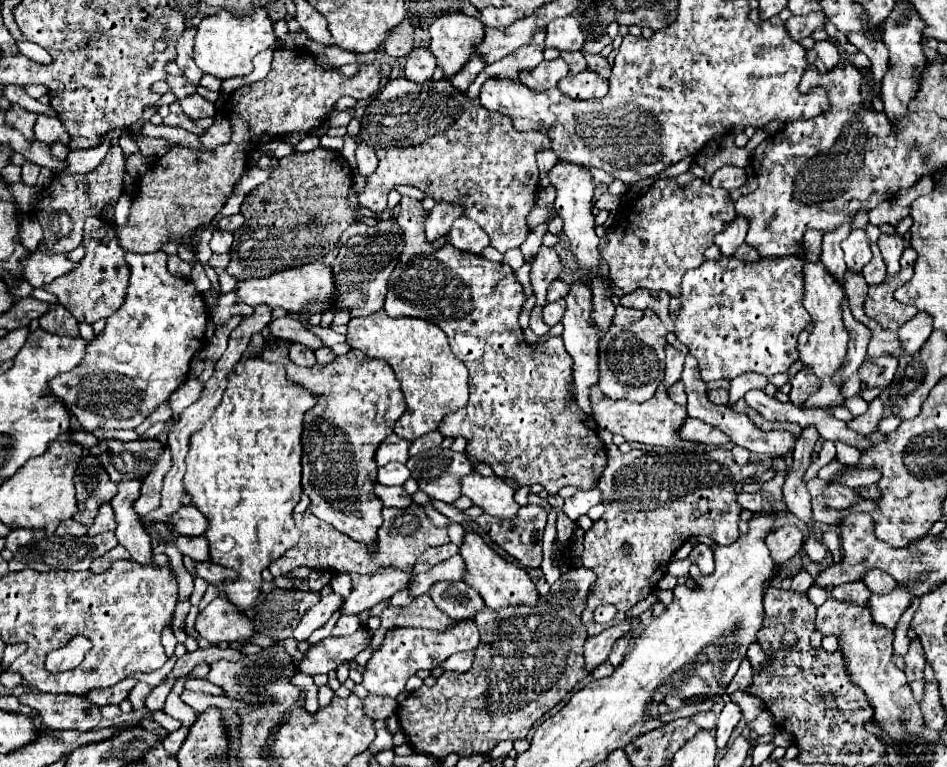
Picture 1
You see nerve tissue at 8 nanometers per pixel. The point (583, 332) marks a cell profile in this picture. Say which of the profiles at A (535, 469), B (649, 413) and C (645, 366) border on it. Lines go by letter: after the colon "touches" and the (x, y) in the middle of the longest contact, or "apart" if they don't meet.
A: touches (569, 357)
B: touches (590, 401)
C: touches (598, 359)

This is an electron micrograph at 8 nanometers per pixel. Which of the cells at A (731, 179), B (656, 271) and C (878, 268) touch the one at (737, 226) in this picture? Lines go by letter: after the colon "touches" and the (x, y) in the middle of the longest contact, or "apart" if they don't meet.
A: apart
B: touches (723, 228)
C: apart

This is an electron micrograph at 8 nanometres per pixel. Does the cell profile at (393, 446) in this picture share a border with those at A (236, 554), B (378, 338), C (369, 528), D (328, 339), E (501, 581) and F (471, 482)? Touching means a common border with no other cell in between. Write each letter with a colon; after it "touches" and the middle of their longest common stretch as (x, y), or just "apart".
A: apart
B: touches (400, 437)
C: touches (378, 447)
D: apart
E: apart
F: apart

